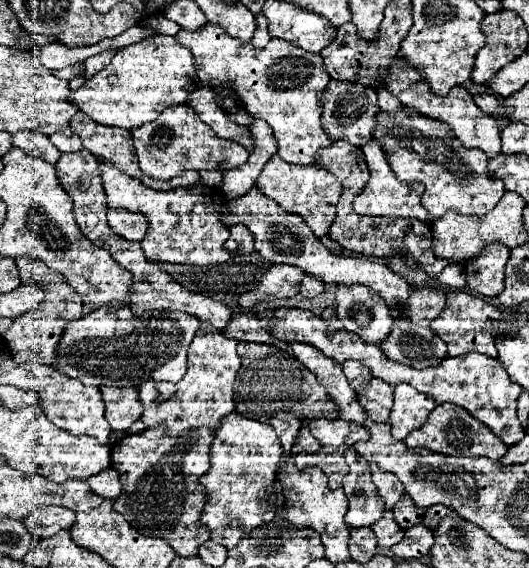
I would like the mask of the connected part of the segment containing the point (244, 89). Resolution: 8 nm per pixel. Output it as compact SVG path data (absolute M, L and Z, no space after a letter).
M208 23L200 31L180 29L176 39L192 51L198 63L196 73L206 87L218 87L226 79L232 81L246 111L272 127L278 155L284 161L312 165L318 149L332 143L322 127L322 93L330 77L318 53L302 51L302 47L294 47L294 43L282 39L272 39L264 49L254 49L250 43L232 39L214 23Z

